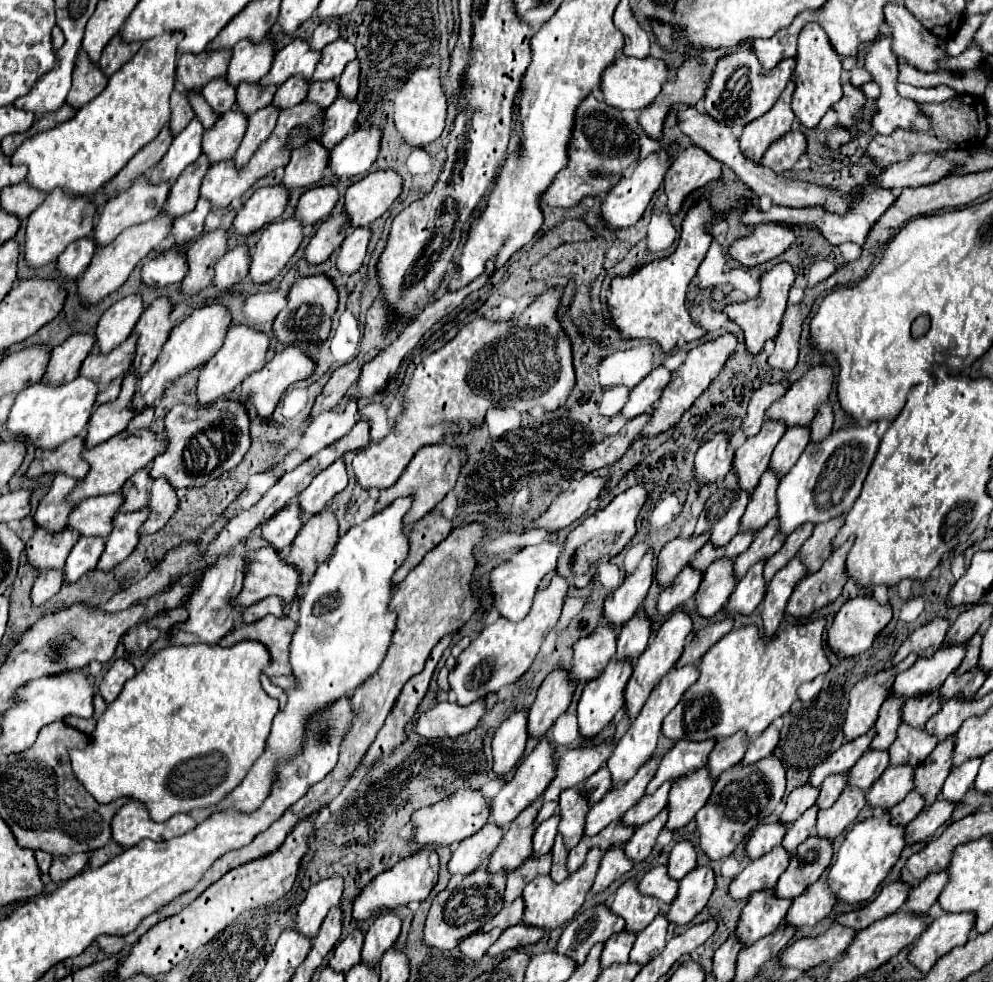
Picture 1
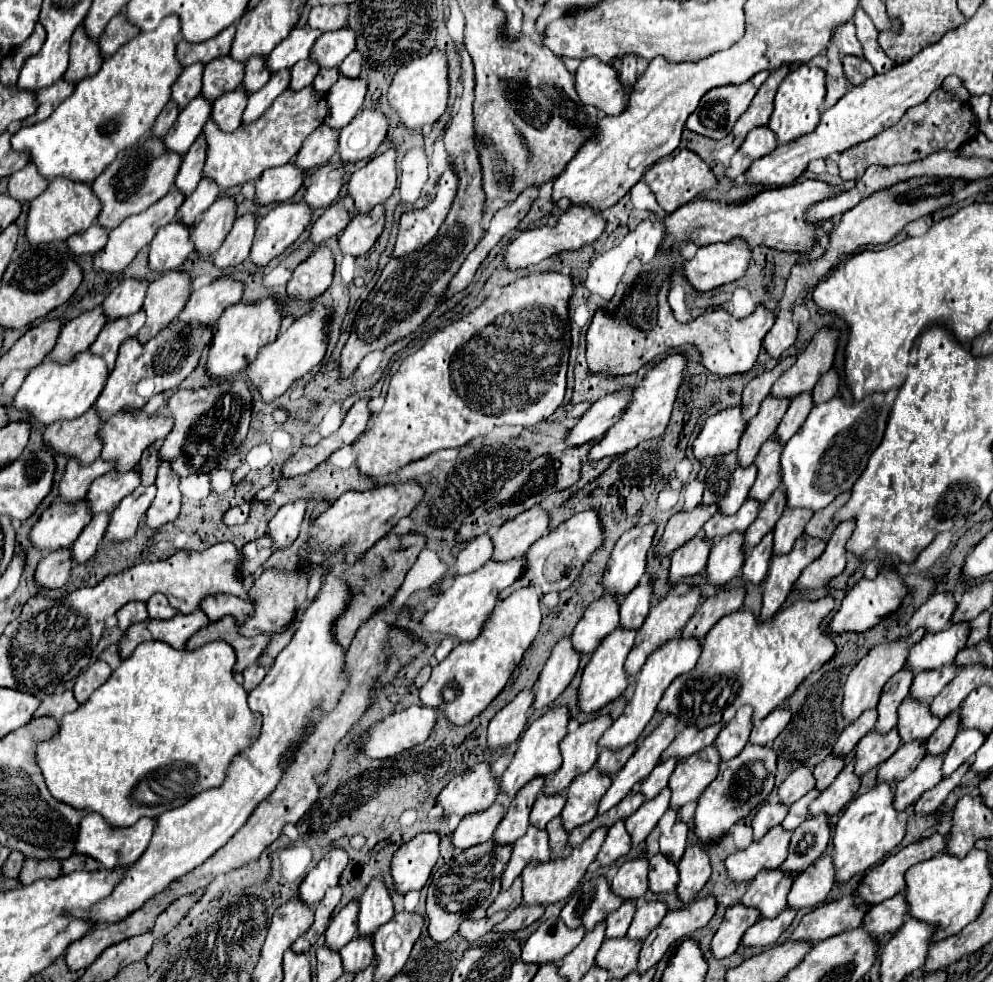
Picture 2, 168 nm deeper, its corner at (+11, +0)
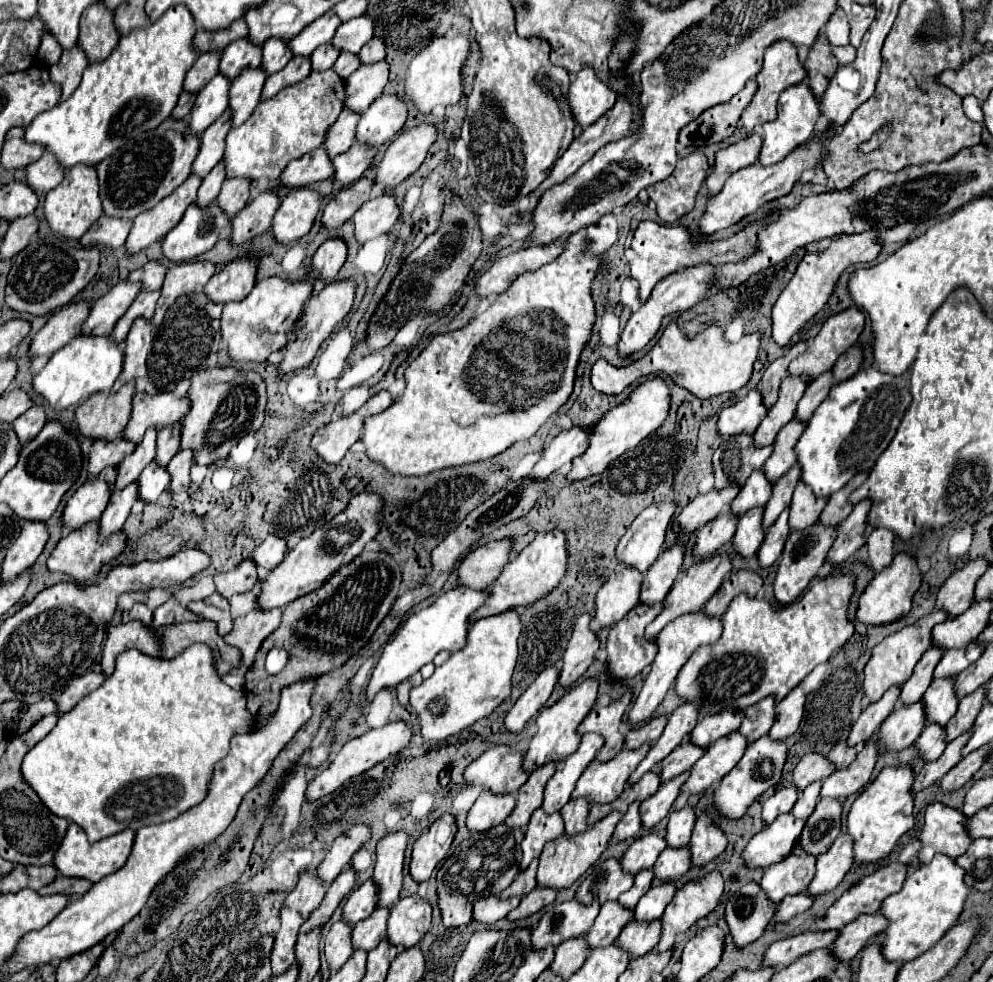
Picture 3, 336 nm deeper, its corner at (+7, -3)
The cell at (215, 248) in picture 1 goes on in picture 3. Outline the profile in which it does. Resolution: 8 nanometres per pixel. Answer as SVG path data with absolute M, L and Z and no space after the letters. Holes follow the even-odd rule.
M225 179L221 193L217 197L217 205L229 219L233 219L247 205L247 199L249 199L247 179Z

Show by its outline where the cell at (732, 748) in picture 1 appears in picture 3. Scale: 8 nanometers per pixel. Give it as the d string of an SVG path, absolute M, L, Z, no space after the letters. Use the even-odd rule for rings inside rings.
M765 697L761 703L745 709L743 713L745 717L737 731L747 739L747 743L753 743L767 735L767 731L771 729L775 719L775 701L773 697Z

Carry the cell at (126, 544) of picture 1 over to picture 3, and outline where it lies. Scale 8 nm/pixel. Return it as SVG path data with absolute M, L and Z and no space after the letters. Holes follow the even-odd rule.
M155 461L145 467L145 471L139 477L139 499L149 505L159 499L159 495L169 485L169 473L163 467L157 467Z

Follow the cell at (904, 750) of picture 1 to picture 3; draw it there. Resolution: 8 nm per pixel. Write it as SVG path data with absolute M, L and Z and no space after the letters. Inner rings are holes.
M937 679L933 681L925 695L921 697L923 703L923 713L925 713L925 723L935 723L945 727L947 721L955 715L959 699L953 691L953 681L951 679Z

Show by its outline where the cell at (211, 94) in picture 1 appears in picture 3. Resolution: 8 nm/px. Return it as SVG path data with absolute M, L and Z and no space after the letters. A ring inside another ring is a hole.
M239 39L237 43L231 43L221 53L219 73L233 81L241 71L245 69L257 69L261 65L261 47L253 47L249 39Z

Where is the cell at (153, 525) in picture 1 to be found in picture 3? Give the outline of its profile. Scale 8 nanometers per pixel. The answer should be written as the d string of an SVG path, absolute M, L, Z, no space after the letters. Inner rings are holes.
M179 451L179 453L169 461L167 471L169 471L169 475L171 475L171 483L169 483L167 493L169 493L171 499L173 499L181 489L189 487L189 481L191 481L191 477L189 477L191 459L193 459L193 455L189 455L189 451Z

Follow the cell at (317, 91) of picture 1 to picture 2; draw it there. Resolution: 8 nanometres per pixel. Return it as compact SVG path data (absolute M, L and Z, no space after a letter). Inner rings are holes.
M321 68L315 82L313 82L313 86L315 86L317 92L327 92L337 82L339 76L341 76L339 68Z

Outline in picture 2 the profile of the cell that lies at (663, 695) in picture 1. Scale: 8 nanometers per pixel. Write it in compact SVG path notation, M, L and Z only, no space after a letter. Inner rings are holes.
M673 638L673 640L667 640L665 644L661 644L661 648L657 648L657 652L651 652L649 654L649 660L645 662L645 666L641 668L641 672L637 674L637 688L635 688L635 694L633 698L627 702L623 714L605 730L603 738L601 738L601 746L603 748L611 748L611 750L619 750L627 744L633 744L635 740L639 740L643 728L647 726L647 722L651 720L651 716L655 714L657 710L657 704L665 692L665 688L679 676L679 674L685 674L689 670L695 668L697 664L697 658L701 656L701 648L703 648L703 642L701 640L681 640L679 638Z

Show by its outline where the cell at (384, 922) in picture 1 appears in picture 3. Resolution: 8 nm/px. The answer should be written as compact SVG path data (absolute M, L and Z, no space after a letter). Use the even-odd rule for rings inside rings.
M389 833L377 843L377 859L373 881L377 883L377 909L391 909L399 901L403 881L403 859L407 847L407 833Z

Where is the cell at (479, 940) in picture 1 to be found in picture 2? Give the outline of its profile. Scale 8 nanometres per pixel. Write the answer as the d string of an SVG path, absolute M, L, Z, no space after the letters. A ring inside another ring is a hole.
M501 910L501 912L493 914L491 918L483 918L483 920L465 920L465 922L461 924L461 928L459 928L459 934L461 934L463 938L467 938L469 942L475 942L477 938L485 936L485 934L487 934L497 922L501 922L505 916L507 916L507 912Z

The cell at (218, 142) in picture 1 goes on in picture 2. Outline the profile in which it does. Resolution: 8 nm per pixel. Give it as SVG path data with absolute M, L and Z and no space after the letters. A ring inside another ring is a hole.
M237 86L237 90L225 92L213 102L211 118L221 130L233 132L241 126L241 116L245 106L247 106L247 92L241 86Z

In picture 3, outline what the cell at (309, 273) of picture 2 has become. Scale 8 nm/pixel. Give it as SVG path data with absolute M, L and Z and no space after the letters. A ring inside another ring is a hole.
M329 239L315 251L311 265L309 265L309 273L313 277L321 277L327 283L331 283L335 281L345 259L347 259L345 243L341 239Z

